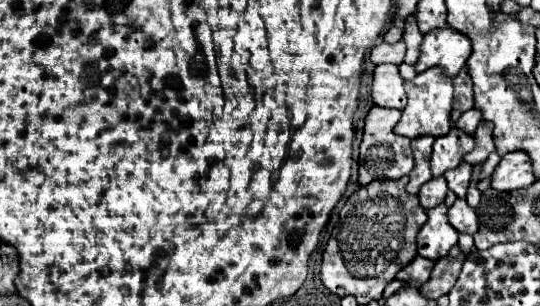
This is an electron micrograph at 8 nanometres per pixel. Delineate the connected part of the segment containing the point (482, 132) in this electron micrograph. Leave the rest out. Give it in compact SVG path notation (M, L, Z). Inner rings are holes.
M483 120L477 130L473 132L475 136L475 148L463 158L467 164L479 164L479 162L485 162L487 156L495 150L495 144L493 144L493 134L491 134L491 124L487 124L487 120Z

